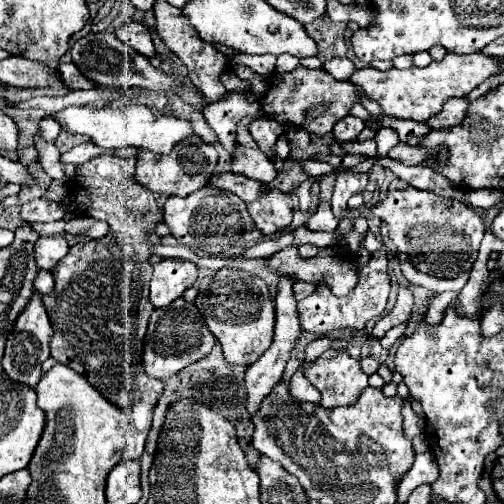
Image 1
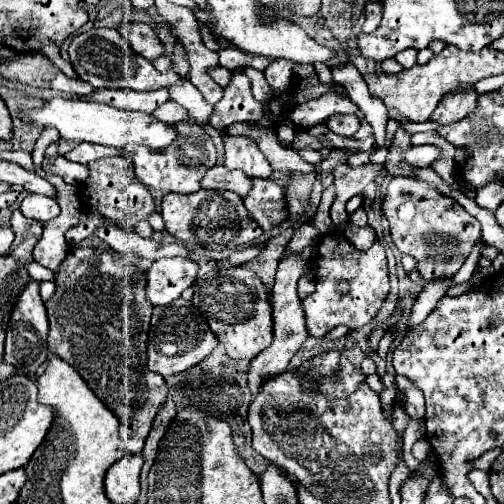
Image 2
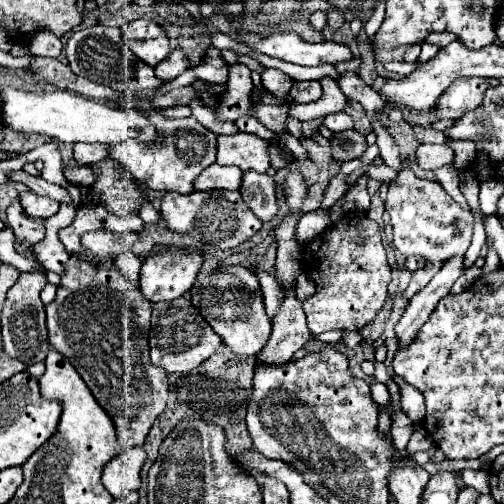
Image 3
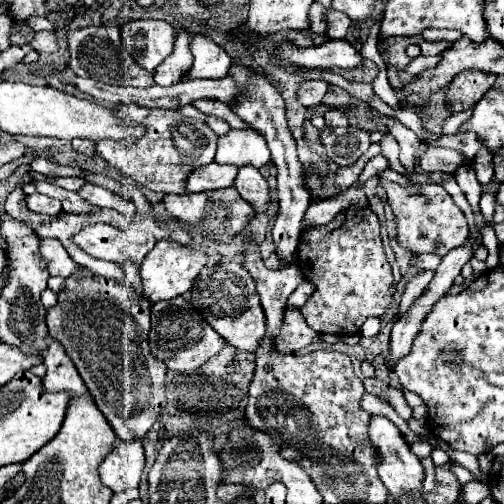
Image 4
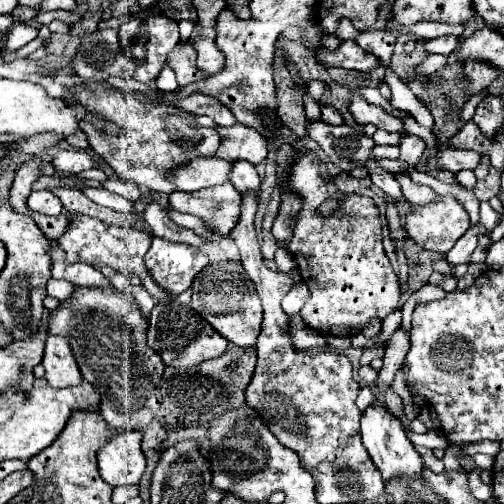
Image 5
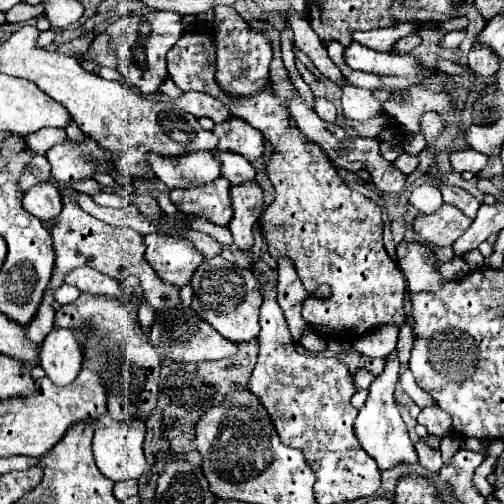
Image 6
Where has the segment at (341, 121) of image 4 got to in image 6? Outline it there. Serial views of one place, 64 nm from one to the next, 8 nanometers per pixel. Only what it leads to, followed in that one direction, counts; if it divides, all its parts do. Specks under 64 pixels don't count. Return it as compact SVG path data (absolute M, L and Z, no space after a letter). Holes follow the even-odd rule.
M316 98L316 114L326 122L336 122L336 108L326 98Z

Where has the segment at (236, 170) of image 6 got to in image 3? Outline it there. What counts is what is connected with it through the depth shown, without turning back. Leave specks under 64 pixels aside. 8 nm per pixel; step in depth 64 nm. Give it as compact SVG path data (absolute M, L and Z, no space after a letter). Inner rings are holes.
M246 172L244 174L244 188L240 190L242 192L242 198L246 202L246 206L258 216L258 220L262 224L268 224L276 214L278 214L278 202L276 202L276 182L272 176L264 174L260 176L258 172Z

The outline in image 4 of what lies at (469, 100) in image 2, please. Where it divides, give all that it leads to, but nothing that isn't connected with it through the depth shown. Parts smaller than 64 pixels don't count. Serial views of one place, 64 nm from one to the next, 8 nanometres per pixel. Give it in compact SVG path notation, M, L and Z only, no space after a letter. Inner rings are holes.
M462 72L452 80L446 90L446 106L450 112L462 112L474 108L482 96L492 88L496 76L488 76L486 72Z

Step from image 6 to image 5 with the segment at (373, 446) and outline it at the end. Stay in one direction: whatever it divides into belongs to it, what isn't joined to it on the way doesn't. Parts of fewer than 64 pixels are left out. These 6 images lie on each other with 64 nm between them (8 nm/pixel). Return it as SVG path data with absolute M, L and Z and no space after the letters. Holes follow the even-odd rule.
M400 326L394 336L390 338L388 346L386 346L386 354L384 354L384 366L378 372L378 382L384 386L390 386L394 374L400 370L406 354L410 348L410 334ZM382 404L370 406L364 412L360 424L362 424L362 440L364 440L364 446L366 446L368 454L372 456L374 466L382 474L384 482L390 482L390 480L400 478L400 476L420 476L422 474L424 462L422 462L420 454L414 450L414 446L410 444L410 440L406 438L404 430L402 430L402 422L396 416L390 416L382 408Z

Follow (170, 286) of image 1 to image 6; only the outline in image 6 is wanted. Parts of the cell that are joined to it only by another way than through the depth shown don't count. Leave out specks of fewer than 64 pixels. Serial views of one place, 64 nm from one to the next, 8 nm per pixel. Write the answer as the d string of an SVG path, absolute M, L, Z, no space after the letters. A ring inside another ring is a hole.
M148 234L146 244L146 262L156 270L156 274L178 288L186 286L204 262L204 256L194 248L194 244L182 236L164 236Z

